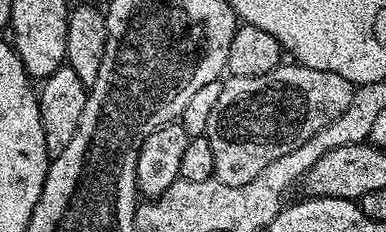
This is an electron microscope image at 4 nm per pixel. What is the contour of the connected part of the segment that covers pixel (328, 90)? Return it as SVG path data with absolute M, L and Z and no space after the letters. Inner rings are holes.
M281 63L266 75L228 77L218 103L214 103L206 134L214 150L215 180L230 187L250 183L262 167L290 155L294 147L302 147L310 135L338 119L350 107L353 92L354 86L334 71L314 71L314 67L295 63Z

